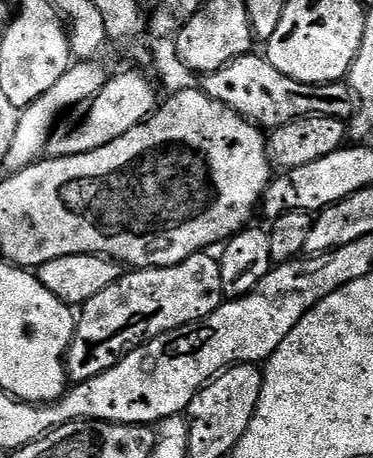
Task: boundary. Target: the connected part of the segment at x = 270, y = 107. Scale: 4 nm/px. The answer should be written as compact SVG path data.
M262 54L241 56L228 66L220 66L220 70L205 73L201 77L200 87L212 98L224 102L232 110L236 110L245 120L251 124L257 124L263 130L273 130L284 126L293 120L299 120L302 116L334 116L337 120L349 121L352 116L352 89L349 83L335 82L332 84L305 84L296 78L288 78L288 74L280 74L276 66Z

